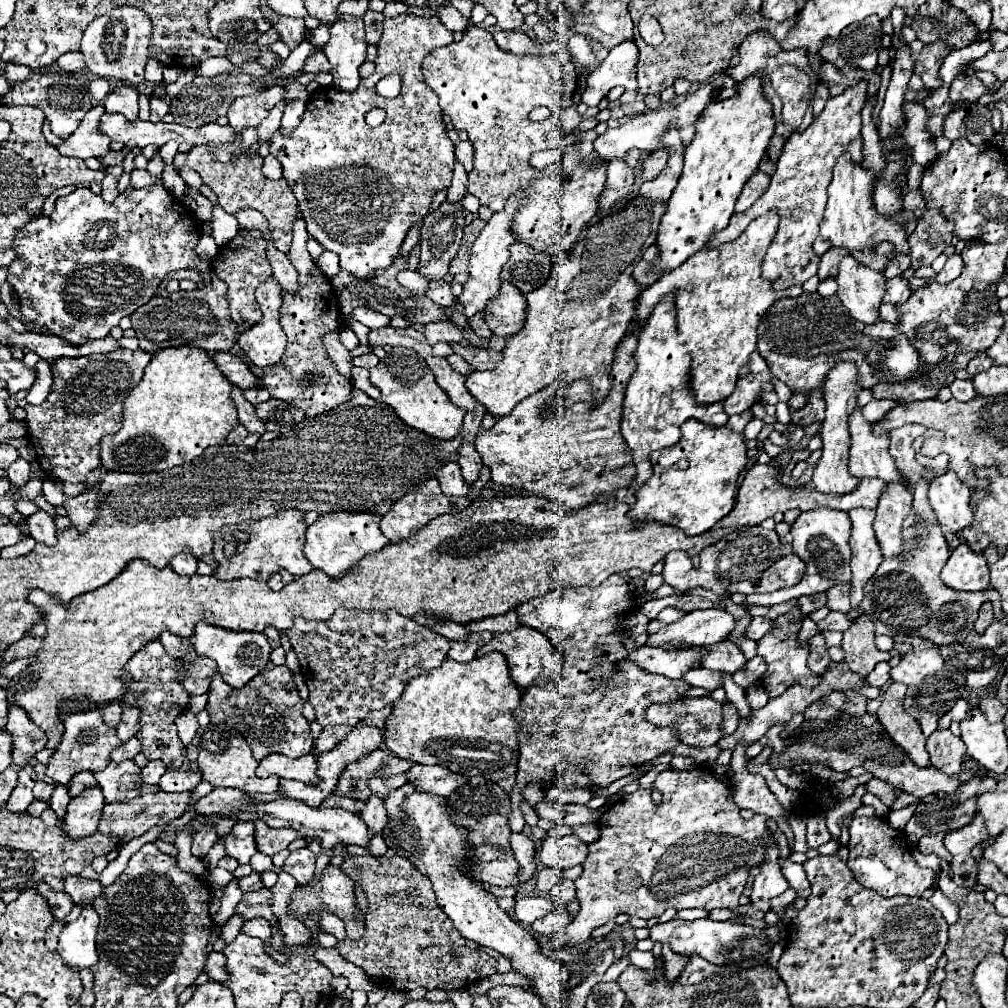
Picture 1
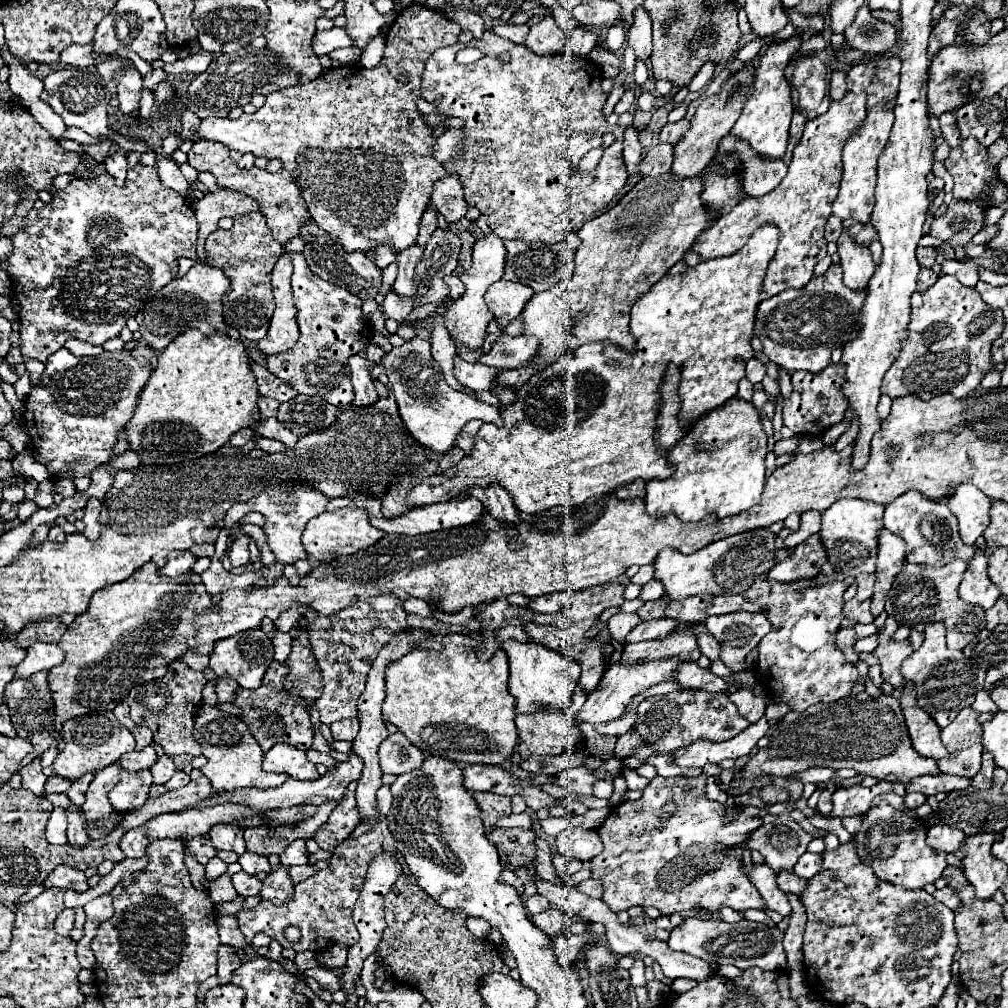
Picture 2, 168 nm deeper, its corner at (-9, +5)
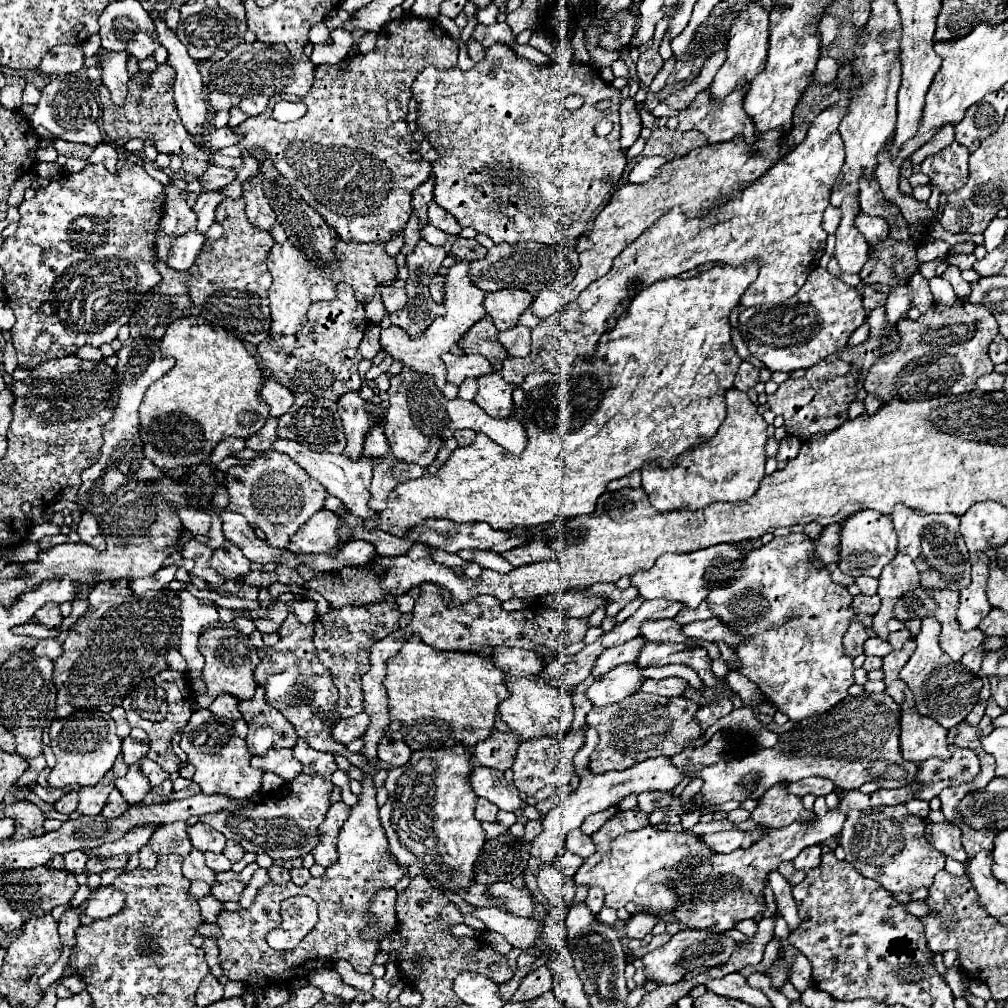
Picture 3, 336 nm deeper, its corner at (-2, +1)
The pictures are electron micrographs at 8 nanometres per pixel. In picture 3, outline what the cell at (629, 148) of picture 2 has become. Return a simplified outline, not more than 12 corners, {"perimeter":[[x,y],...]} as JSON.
{"perimeter":[[628,98],[620,104],[620,146],[628,150],[638,140],[642,122]]}

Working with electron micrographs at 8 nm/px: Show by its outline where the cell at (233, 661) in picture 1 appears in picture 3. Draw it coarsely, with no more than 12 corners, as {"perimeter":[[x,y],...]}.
{"perimeter":[[234,628],[202,632],[208,686],[196,708],[226,692],[256,692],[258,650]]}

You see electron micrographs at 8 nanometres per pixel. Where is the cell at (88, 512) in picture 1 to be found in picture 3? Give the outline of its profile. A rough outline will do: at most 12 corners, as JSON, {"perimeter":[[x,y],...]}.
{"perimeter":[[84,512],[76,532],[84,544],[106,548],[98,532],[98,520]]}

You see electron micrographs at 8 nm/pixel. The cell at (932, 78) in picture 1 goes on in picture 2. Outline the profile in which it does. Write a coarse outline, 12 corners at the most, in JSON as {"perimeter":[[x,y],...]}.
{"perimeter":[[953,4],[931,32],[929,58],[941,48],[991,38],[981,6]]}

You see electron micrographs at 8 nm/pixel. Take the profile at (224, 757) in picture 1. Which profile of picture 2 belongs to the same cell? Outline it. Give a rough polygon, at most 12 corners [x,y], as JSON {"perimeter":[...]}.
{"perimeter":[[201,706],[193,738],[215,792],[287,780],[261,768],[243,720]]}

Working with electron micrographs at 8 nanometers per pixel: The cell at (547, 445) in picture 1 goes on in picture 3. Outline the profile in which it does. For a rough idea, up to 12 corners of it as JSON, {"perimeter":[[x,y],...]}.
{"perimeter":[[756,260],[642,288],[368,530],[530,528],[710,440]]}

